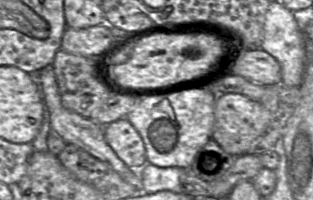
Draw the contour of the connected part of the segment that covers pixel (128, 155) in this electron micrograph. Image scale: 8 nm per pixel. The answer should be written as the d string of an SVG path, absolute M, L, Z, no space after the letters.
M127 118L103 126L103 131L107 143L128 167L139 168L149 163L144 142Z

